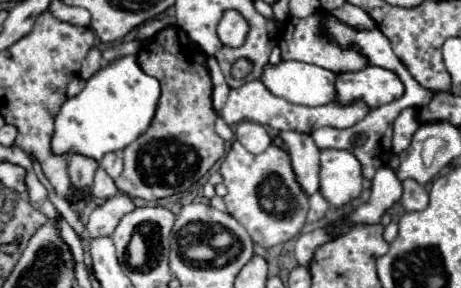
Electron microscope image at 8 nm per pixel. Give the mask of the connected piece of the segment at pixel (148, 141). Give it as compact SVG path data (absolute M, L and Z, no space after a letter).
M166 26L162 28L154 38L150 38L138 52L138 66L148 74L154 76L160 82L160 100L156 114L152 118L150 128L132 144L128 144L122 150L124 158L124 172L114 180L116 188L130 198L142 198L142 200L160 200L178 192L188 190L192 184L196 184L214 164L220 160L226 152L224 140L214 132L214 122L218 114L212 108L212 78L206 66L206 52L194 44L184 30L178 26Z

